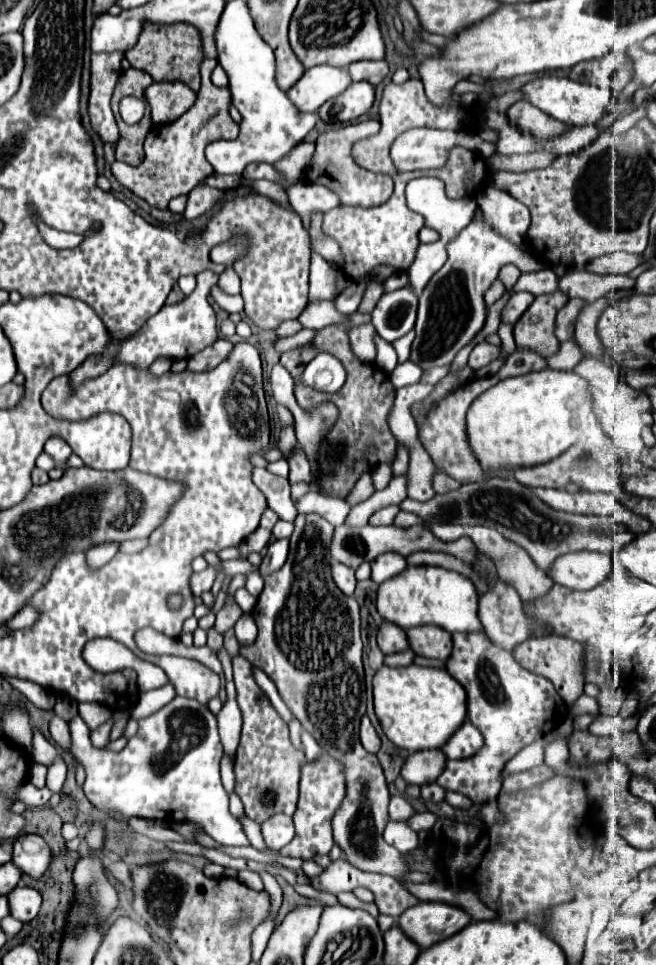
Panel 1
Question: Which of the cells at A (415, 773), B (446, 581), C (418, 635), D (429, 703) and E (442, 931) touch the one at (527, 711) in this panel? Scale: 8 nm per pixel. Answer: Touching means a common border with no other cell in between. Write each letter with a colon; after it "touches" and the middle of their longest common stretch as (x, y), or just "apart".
A: touches (441, 771)
B: touches (467, 631)
C: touches (452, 648)
D: touches (460, 685)
E: apart

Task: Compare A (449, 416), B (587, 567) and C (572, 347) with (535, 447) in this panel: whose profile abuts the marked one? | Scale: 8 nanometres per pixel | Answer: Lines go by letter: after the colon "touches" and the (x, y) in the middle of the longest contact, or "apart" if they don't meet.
A: touches (465, 425)
B: apart
C: touches (560, 369)

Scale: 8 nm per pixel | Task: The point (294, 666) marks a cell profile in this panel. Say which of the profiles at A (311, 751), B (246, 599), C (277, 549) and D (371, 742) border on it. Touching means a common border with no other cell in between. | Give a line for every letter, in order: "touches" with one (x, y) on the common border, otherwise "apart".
A: touches (313, 738)
B: touches (254, 606)
C: touches (283, 563)
D: touches (360, 740)

